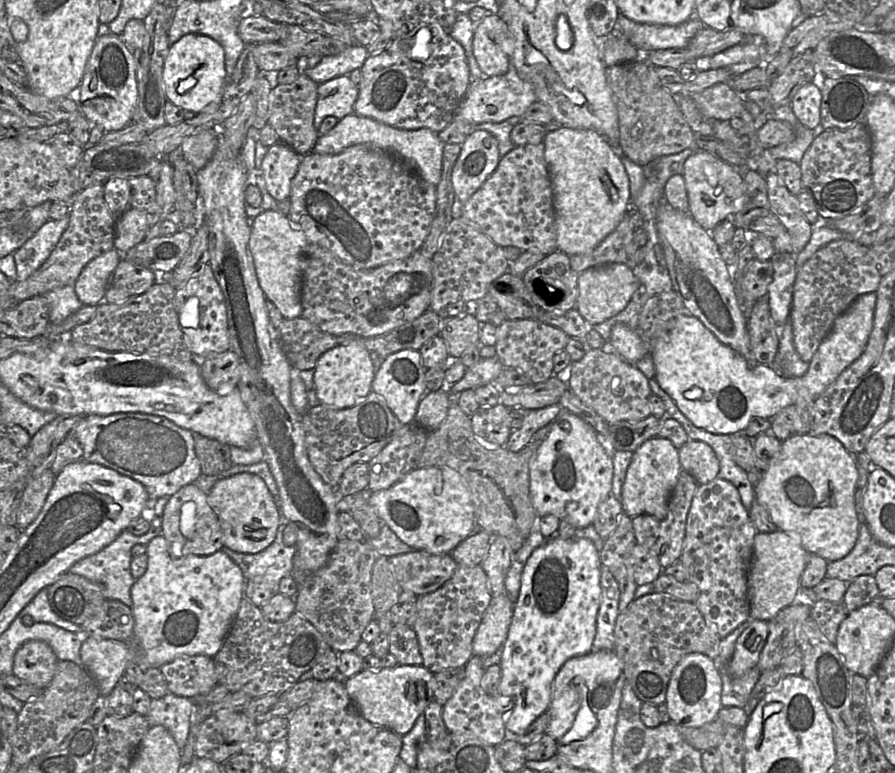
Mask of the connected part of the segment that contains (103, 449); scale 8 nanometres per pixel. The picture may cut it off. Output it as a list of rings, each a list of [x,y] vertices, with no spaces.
[[[123,412],[110,415],[88,415],[76,428],[75,438],[83,449],[83,460],[113,469],[121,475],[141,483],[151,501],[170,497],[183,486],[194,483],[208,493],[220,479],[239,473],[259,476],[266,484],[278,506],[278,488],[266,460],[251,465],[233,464],[228,470],[211,476],[203,475],[194,449],[193,433],[181,428],[169,419],[139,412]]]

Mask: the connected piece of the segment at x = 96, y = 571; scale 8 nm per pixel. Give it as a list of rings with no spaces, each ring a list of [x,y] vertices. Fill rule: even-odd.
[[[155,516],[147,533],[137,536],[125,530],[99,552],[78,560],[69,571],[101,584],[105,599],[119,600],[132,609],[131,588],[136,580],[131,574],[131,549],[136,544],[147,545],[151,539],[159,535],[162,535],[162,518]]]

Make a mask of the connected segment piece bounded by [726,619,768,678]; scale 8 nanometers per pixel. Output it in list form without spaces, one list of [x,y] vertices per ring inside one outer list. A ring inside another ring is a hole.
[[[752,620],[737,638],[733,656],[726,666],[726,671],[732,678],[740,678],[757,667],[767,637],[767,622]]]

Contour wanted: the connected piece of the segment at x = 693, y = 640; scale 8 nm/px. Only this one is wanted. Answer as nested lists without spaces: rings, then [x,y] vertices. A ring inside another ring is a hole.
[[[660,593],[634,599],[617,617],[614,637],[614,651],[624,664],[626,680],[643,703],[656,707],[665,703],[672,671],[682,658],[700,653],[714,660],[721,640],[694,603]]]

